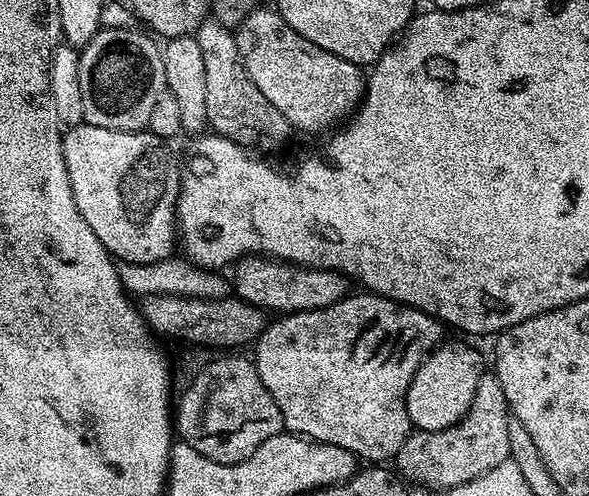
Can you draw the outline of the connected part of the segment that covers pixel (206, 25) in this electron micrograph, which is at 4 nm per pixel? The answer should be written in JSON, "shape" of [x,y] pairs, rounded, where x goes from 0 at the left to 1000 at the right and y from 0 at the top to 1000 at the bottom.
{"shape":[[[353,38],[328,69],[334,87],[341,87],[341,111],[348,119],[348,224],[353,254],[370,274],[399,284],[428,302],[474,300],[497,274],[491,240],[443,192],[436,167],[423,159],[423,143],[402,103],[399,69],[394,60],[375,54],[375,46]]]}

